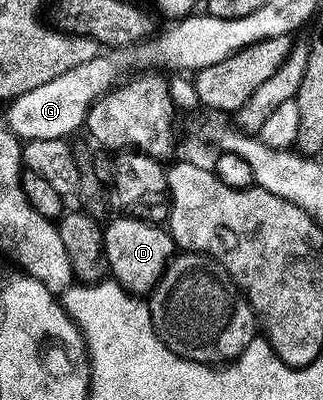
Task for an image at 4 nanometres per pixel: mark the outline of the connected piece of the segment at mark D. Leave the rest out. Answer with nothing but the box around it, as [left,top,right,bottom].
[104,215,177,294]

